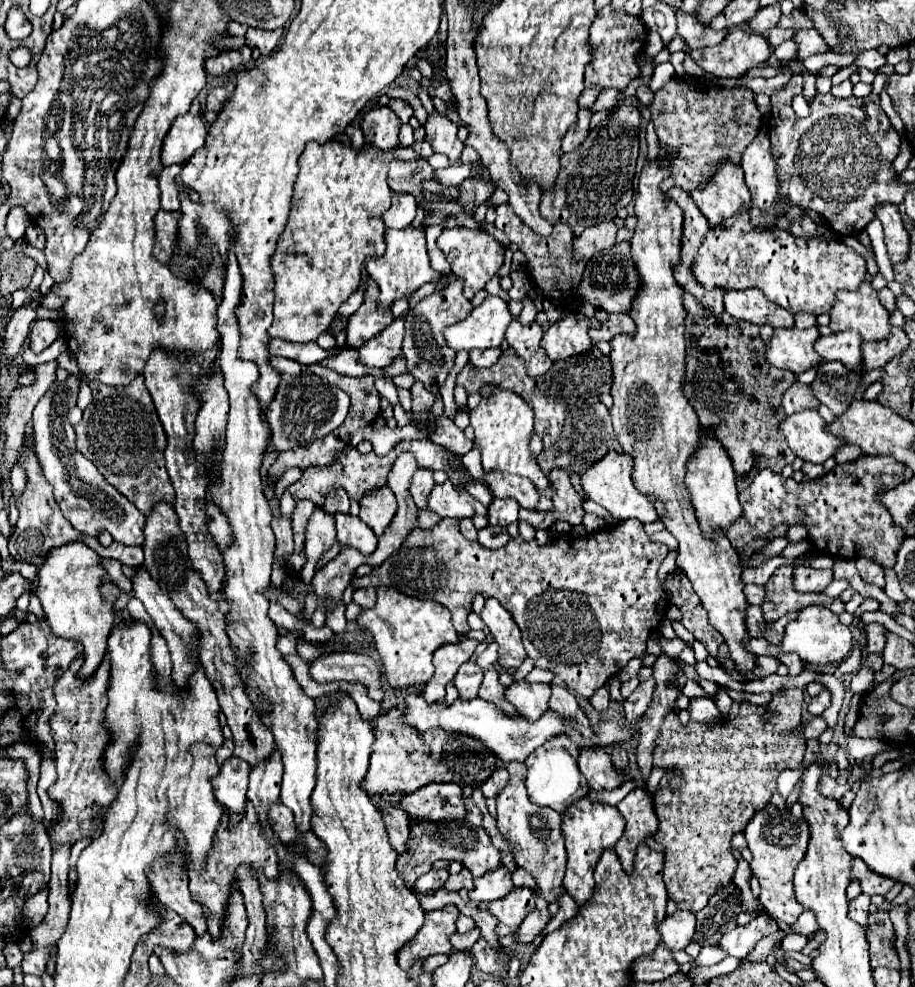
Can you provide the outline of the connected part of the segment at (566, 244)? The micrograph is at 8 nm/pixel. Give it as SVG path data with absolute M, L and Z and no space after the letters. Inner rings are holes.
M510 203L496 207L496 213L498 213L498 217L496 217L494 225L498 229L502 229L508 235L508 239L512 243L516 243L518 249L526 255L526 263L528 263L530 277L532 277L534 285L542 289L546 299L562 299L562 289L572 289L574 281L582 279L582 273L584 273L584 267L586 267L586 263L574 261L574 257L572 257L574 233L568 229L568 225L556 225L554 235L544 239L544 237L538 237L536 233L532 233L530 227L520 221L520 217L512 211ZM530 265L546 265L546 267L530 267Z

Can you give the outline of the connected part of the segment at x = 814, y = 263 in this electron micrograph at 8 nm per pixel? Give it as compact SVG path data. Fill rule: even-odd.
M746 205L746 209L742 211L742 213L738 213L738 217L730 217L730 221L722 221L722 225L718 225L718 229L710 229L710 233L704 237L704 243L702 243L702 247L698 249L698 257L694 259L694 267L692 267L692 271L694 271L694 275L696 275L696 279L702 283L702 285L706 285L708 289L712 289L712 287L722 287L722 289L748 289L748 287L758 287L760 291L764 291L764 295L770 299L770 301L774 301L774 303L778 303L780 307L784 307L784 309L788 309L790 313L812 313L812 315L822 315L822 313L830 313L832 311L832 307L834 307L834 303L836 303L836 293L838 291L842 291L842 289L858 289L860 287L860 283L864 281L864 277L866 277L866 259L862 257L862 255L858 255L854 249L850 249L850 247L846 247L842 241L826 241L826 239L820 239L820 237L816 237L816 239L802 239L802 237L794 237L792 233L788 233L788 231L784 231L784 229L758 229L758 227L754 227L752 223L750 223L750 219L748 219L748 209L750 209L750 205Z

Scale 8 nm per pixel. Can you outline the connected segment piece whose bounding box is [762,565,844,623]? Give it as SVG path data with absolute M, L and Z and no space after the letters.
M784 565L774 571L766 583L766 599L762 603L762 613L766 623L778 621L790 611L800 611L810 603L824 605L834 613L844 613L844 601L840 597L828 597L826 593L798 593L792 583L792 567Z

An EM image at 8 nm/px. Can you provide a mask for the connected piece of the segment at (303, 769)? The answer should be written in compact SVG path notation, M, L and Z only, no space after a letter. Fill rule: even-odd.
M230 237L228 247L228 265L226 265L226 285L224 299L218 305L218 333L222 337L220 351L220 367L224 371L224 387L230 395L230 411L226 425L226 449L222 455L222 485L210 485L210 493L214 503L226 513L232 529L234 529L234 545L224 555L226 565L226 581L224 581L224 597L230 605L226 613L226 633L230 637L230 645L236 657L236 671L244 681L244 691L248 699L254 703L262 723L272 731L276 745L282 753L284 761L284 777L282 777L282 793L280 799L286 807L294 811L294 819L298 829L310 829L312 805L310 793L316 783L316 705L314 699L304 695L302 687L294 679L290 665L284 661L282 653L276 649L278 627L268 617L268 599L264 591L270 589L270 575L274 563L274 545L276 537L272 533L272 511L268 499L262 491L260 467L262 457L268 447L270 425L264 409L260 407L258 397L252 393L252 385L258 383L260 371L254 361L244 361L238 357L240 347L240 325L236 317L236 307L242 299L242 273L234 255L234 237Z

